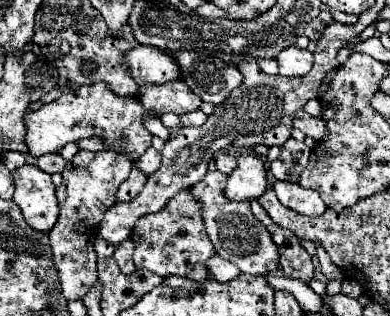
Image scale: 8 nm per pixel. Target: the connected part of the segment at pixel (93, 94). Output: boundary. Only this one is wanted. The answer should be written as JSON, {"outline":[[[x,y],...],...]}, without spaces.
{"outline":[[[99,82],[95,86],[81,86],[73,92],[65,92],[57,100],[43,104],[39,110],[27,112],[25,142],[29,146],[29,154],[41,156],[57,152],[65,144],[77,142],[81,138],[99,138],[103,140],[107,150],[121,152],[135,162],[135,158],[141,158],[141,154],[145,154],[153,138],[153,134],[147,132],[147,128],[143,126],[143,116],[153,114],[151,110],[143,110],[143,104],[139,102],[137,96],[123,98]]]}

